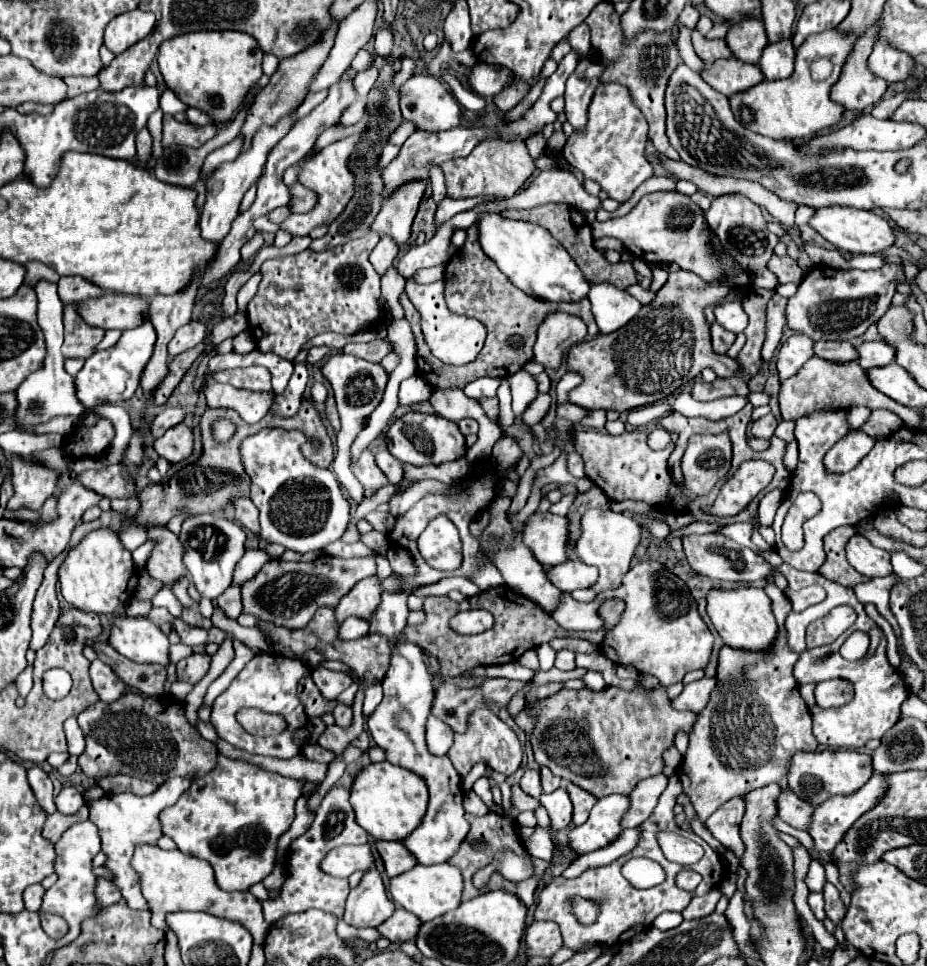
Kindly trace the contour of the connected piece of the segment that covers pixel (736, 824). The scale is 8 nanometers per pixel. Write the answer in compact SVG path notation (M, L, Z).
M734 797L726 801L708 821L706 827L714 833L714 837L724 843L726 849L732 849L738 857L742 857L742 839L740 839L740 821L744 815L744 797Z

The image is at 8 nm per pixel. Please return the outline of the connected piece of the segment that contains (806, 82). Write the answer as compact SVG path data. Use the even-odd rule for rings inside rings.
M824 31L810 35L804 45L796 49L796 69L792 77L782 81L762 81L754 89L730 97L734 115L746 129L778 141L810 139L818 131L836 125L846 109L830 99L830 89L838 81L858 39L860 35L854 31Z

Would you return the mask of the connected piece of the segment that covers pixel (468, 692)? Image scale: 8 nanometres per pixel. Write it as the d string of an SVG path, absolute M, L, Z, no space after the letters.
M434 677L434 683L436 683L436 697L434 697L434 707L432 707L432 715L440 717L442 721L446 721L452 731L456 733L464 733L466 727L468 727L468 717L472 711L476 709L508 709L508 703L510 699L518 693L518 691L524 691L524 709L514 715L514 723L524 731L524 733L532 733L534 731L534 723L536 723L536 717L530 713L532 705L540 699L546 699L554 693L558 693L560 689L564 689L564 683L548 683L548 685L530 685L526 681L510 681L510 679L484 679L482 685L478 687L472 687L472 689L464 689L464 687L458 687L454 685L454 681L438 681L438 677Z

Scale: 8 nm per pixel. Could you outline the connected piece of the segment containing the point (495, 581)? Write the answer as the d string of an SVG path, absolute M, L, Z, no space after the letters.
M482 565L482 573L478 573L478 577L474 577L474 583L486 591L492 587L504 587L506 583L502 581L502 575L498 573L498 569L494 569L492 565Z

